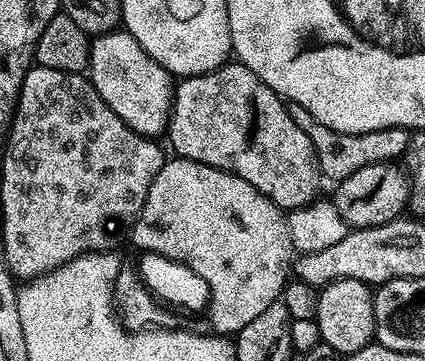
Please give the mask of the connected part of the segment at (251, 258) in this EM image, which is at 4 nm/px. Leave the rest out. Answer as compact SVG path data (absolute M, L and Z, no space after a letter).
M181 157L167 158L166 164L160 169L160 173L156 173L156 177L148 189L148 197L144 201L144 209L140 209L138 220L134 222L132 239L133 235L134 243L139 247L139 252L162 254L172 261L183 263L188 269L192 269L193 273L198 274L207 282L208 289L210 290L208 312L210 311L210 323L214 326L211 328L223 337L237 336L238 331L244 329L244 325L249 325L258 314L264 313L264 309L268 309L268 305L281 300L282 290L285 289L286 284L292 278L292 264L296 259L292 237L288 233L286 215L281 207L276 206L268 197L264 197L264 193L260 193L260 189L256 189L256 185L248 185L248 181L244 181L244 177L221 171L220 168L213 167L212 165L204 165L200 161L192 161L191 159L183 159Z

